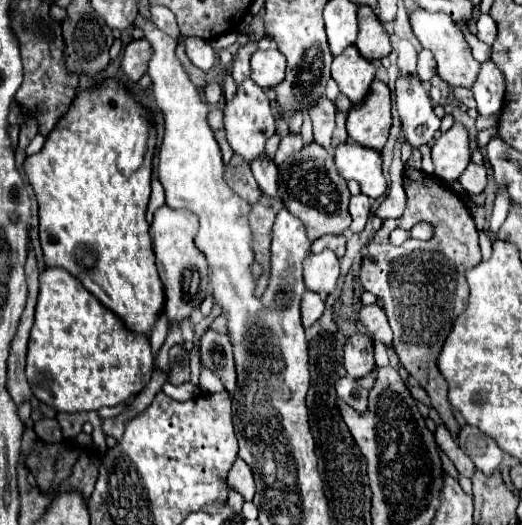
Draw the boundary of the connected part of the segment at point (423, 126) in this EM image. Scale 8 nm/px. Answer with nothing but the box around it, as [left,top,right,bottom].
[395,75,441,147]

